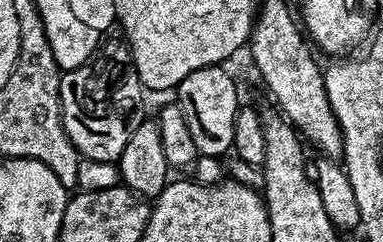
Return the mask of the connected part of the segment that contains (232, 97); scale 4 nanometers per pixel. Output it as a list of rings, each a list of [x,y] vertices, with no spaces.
[[[209,65],[200,71],[192,71],[192,75],[185,77],[176,87],[177,104],[182,106],[184,117],[188,119],[188,131],[192,131],[192,139],[204,157],[221,158],[234,144],[234,124],[240,100],[233,79],[224,70],[217,65]]]

